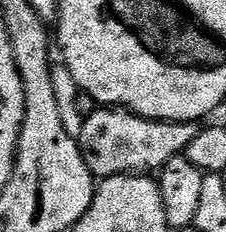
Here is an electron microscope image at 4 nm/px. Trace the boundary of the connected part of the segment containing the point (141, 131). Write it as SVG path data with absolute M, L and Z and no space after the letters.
M102 106L83 119L76 139L88 170L95 178L105 178L157 173L168 158L185 153L198 130L199 125L194 122L173 124L171 120L146 120L121 106Z

